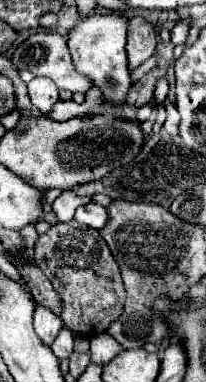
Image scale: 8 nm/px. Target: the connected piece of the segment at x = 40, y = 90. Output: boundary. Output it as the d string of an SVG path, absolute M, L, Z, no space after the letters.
M33 78L27 88L33 106L37 106L43 114L49 114L53 104L59 100L59 90L53 86L53 82L49 82L49 78Z

